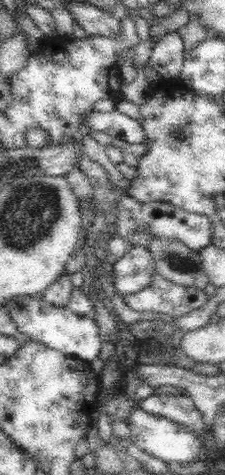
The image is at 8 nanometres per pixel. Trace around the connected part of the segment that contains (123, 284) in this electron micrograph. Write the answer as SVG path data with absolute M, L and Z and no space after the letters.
M132 248L123 258L112 264L112 283L116 294L143 293L151 282L156 268L147 248Z

